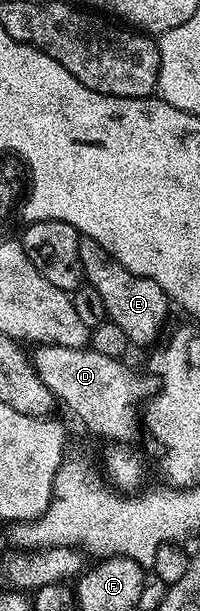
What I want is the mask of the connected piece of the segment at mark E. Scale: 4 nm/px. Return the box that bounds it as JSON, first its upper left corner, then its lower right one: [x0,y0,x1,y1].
[78,237,170,346]

